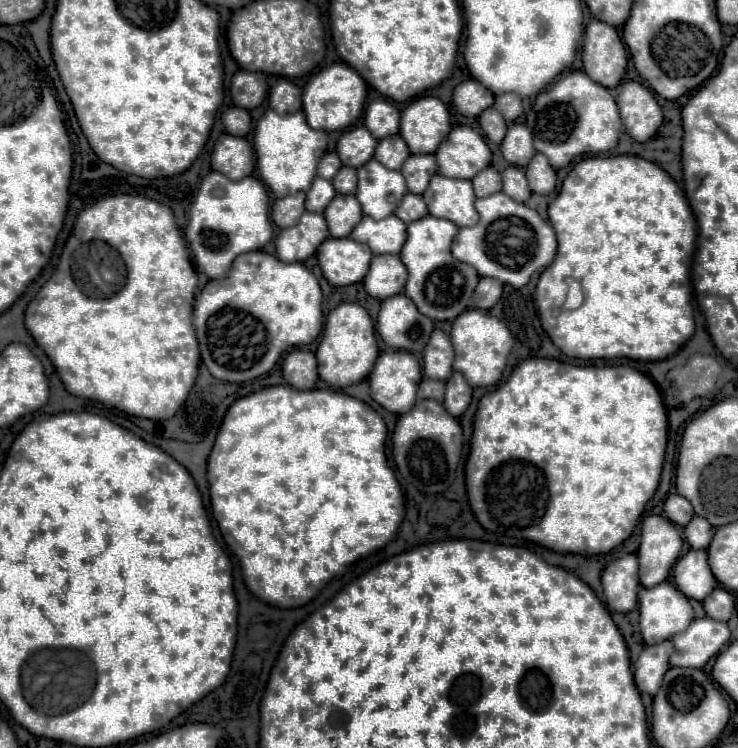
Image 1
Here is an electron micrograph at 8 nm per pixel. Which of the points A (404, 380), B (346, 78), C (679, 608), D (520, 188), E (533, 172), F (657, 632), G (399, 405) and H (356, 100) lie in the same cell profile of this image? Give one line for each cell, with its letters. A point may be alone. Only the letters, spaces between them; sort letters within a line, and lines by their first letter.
A G
B H
C F
D
E

